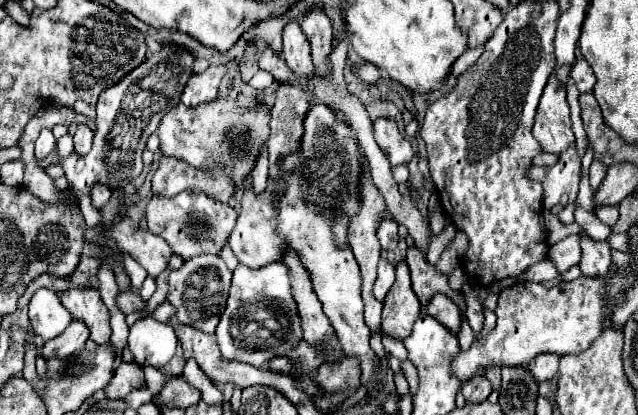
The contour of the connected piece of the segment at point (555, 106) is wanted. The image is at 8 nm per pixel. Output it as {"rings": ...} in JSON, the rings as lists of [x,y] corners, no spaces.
{"rings":[[[556,74],[550,76],[544,88],[544,94],[536,110],[532,134],[540,142],[542,150],[552,154],[560,154],[574,140],[566,90],[562,82],[556,78]]]}

